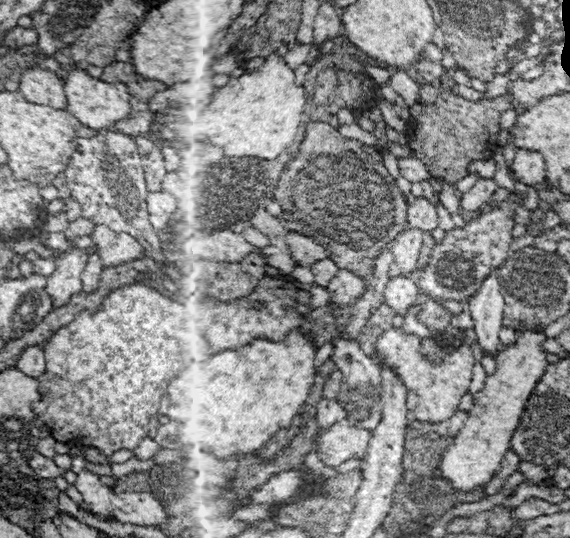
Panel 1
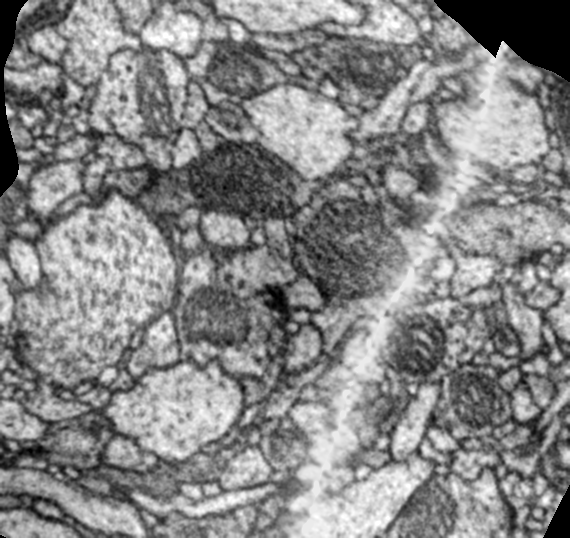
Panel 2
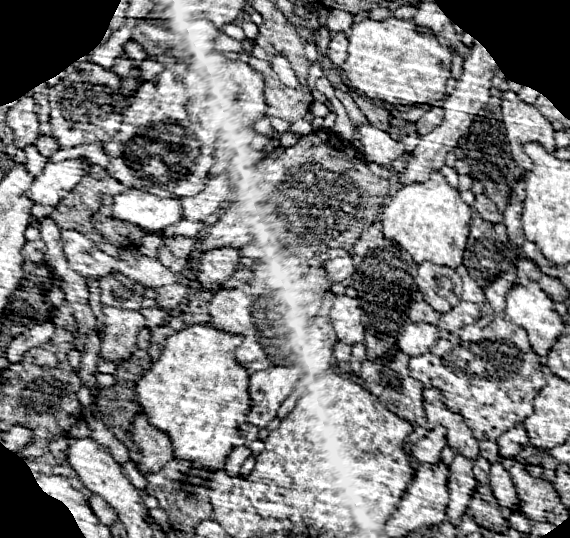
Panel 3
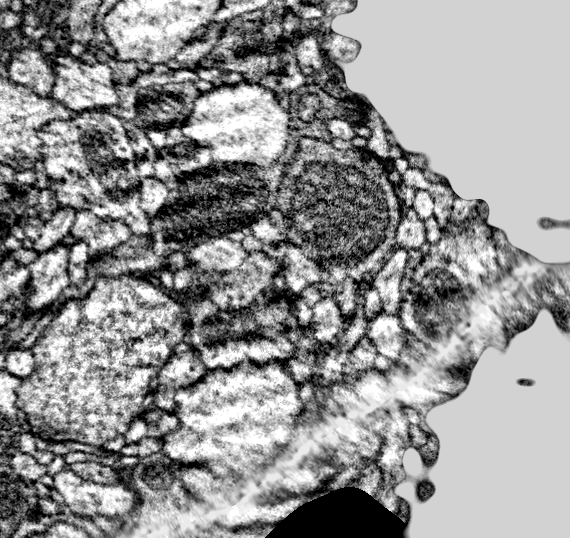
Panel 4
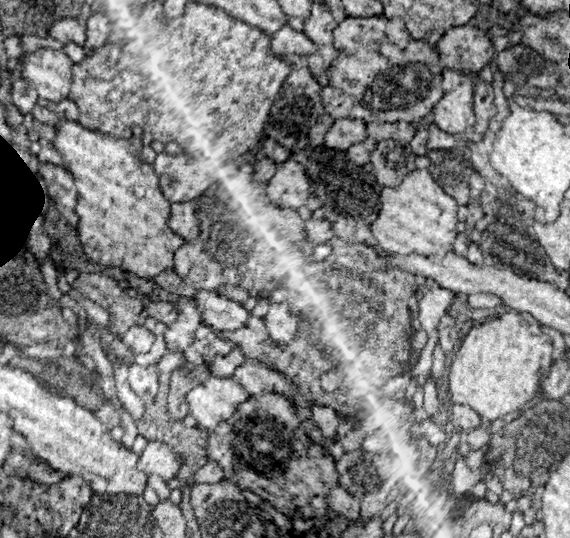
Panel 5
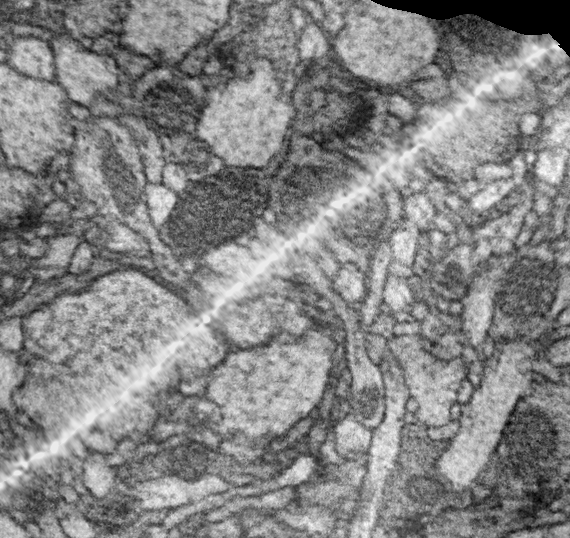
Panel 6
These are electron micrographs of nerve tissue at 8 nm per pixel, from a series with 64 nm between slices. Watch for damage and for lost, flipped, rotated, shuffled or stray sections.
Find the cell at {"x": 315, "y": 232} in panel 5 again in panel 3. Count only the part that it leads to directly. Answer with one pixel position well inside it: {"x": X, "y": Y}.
{"x": 340, "y": 270}

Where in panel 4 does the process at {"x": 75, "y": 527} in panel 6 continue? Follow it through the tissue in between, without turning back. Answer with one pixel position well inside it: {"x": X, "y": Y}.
{"x": 63, "y": 533}

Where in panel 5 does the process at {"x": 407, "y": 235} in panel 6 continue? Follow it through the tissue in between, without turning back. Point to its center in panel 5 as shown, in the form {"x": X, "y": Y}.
{"x": 254, "y": 378}

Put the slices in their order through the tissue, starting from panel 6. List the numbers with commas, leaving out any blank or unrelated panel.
6, 1, 4, 2, 3, 5

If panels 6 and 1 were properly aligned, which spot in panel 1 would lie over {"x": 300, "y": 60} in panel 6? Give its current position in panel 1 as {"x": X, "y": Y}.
{"x": 313, "y": 39}

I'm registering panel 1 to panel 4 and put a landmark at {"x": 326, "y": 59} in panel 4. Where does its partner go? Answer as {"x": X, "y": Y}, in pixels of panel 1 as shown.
{"x": 340, "y": 31}

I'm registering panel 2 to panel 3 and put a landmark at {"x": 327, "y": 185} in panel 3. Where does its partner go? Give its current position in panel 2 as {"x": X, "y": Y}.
{"x": 366, "y": 234}

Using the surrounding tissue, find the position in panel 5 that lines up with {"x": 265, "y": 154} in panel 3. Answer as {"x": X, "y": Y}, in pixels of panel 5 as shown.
{"x": 359, "y": 412}

